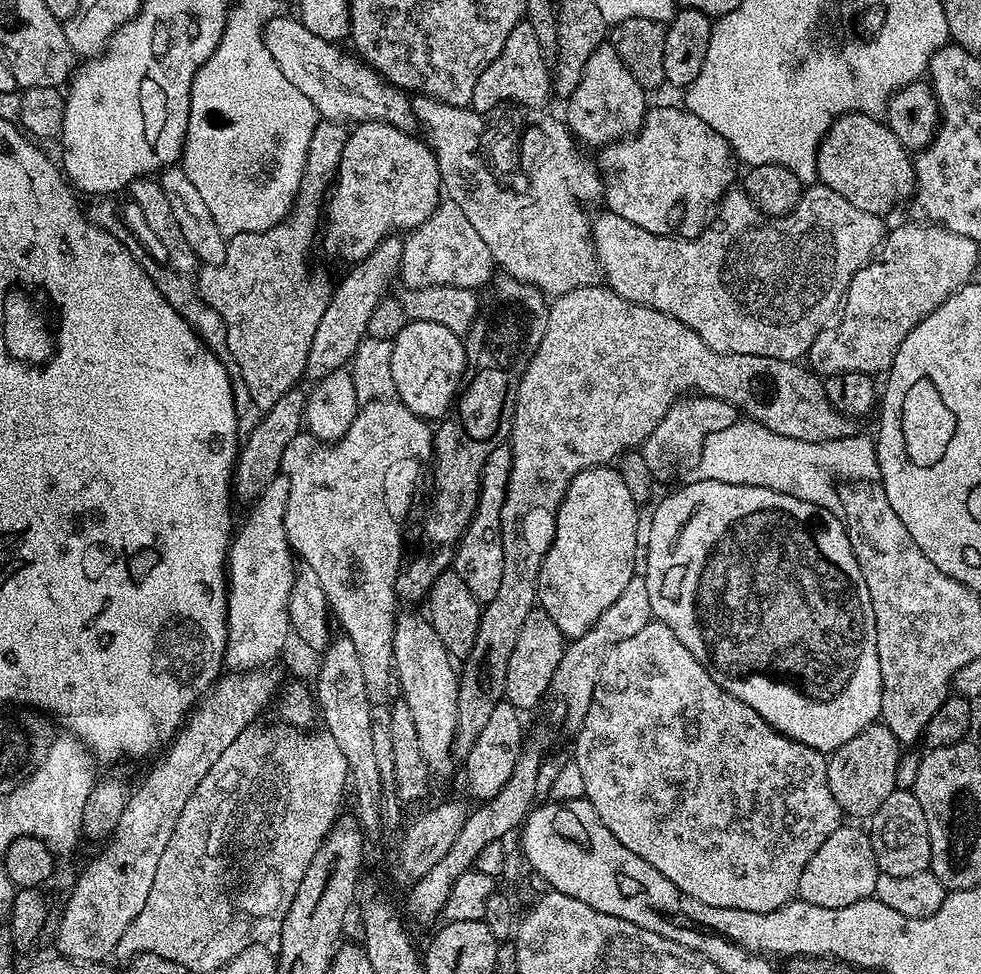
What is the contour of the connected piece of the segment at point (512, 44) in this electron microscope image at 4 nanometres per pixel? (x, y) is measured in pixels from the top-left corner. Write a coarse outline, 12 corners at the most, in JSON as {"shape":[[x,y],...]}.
{"shape":[[534,26],[510,30],[474,86],[473,112],[543,109],[550,64]]}

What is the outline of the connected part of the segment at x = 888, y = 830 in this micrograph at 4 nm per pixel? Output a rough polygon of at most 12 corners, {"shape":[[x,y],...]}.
{"shape":[[897,787],[870,824],[881,873],[931,869],[915,792]]}

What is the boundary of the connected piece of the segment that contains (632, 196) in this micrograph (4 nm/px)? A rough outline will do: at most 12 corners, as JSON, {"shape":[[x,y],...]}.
{"shape":[[683,106],[599,149],[607,211],[692,240],[732,147]]}

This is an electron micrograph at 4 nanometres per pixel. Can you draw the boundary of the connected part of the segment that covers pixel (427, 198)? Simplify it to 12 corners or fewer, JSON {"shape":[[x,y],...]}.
{"shape":[[357,124],[322,212],[347,262],[442,202],[436,153]]}

